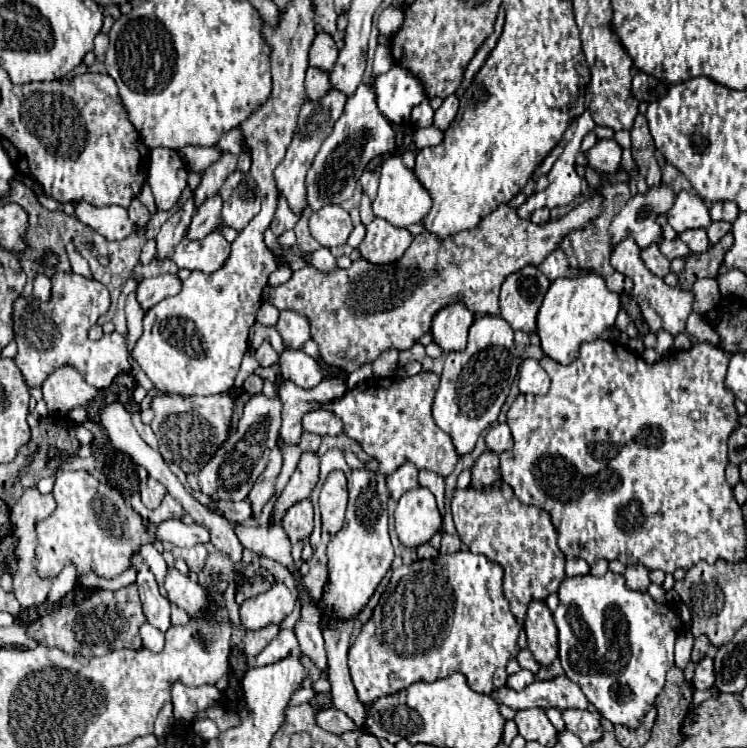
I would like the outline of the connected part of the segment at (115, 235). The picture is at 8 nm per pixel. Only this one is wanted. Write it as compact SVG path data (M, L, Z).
M86 201L76 203L76 217L92 227L94 231L102 233L108 241L124 239L136 231L134 223L130 223L128 213L124 207L110 205L110 207L94 207Z

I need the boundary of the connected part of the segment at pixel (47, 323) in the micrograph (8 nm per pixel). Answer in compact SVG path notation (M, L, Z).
M56 273L52 277L52 297L50 301L40 301L36 297L20 297L14 303L14 333L18 343L18 363L24 379L30 387L42 387L44 379L62 365L76 367L84 381L96 389L108 387L116 375L130 371L126 339L120 333L104 335L98 341L88 339L88 331L96 319L110 307L108 289L76 273Z

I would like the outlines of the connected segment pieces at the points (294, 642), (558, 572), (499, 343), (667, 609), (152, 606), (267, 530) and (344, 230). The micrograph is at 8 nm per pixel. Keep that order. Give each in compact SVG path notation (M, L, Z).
M282 629L278 633L278 637L254 659L256 665L270 665L270 663L276 663L280 659L286 659L290 657L292 653L298 653L298 639L296 639L296 633L294 629Z
M496 481L484 489L456 489L452 515L458 537L470 551L482 553L504 567L504 597L520 625L532 599L544 601L550 593L558 591L564 579L564 555L556 545L558 533L550 515L544 509L522 505L508 483Z
M496 315L476 317L470 327L466 349L448 353L432 405L432 415L436 425L452 437L458 455L470 453L480 433L498 419L498 413L510 393L510 385L516 379L518 365L520 357L514 345L514 331Z
M608 571L602 577L582 575L564 579L558 591L558 609L554 621L558 627L558 645L566 677L574 681L586 699L614 725L638 727L644 715L654 705L654 699L664 687L668 667L674 663L674 643L682 631L682 623L670 605L656 603L648 593L632 591L624 585L624 577Z
M134 555L132 567L138 569L136 583L140 589L140 599L142 599L142 607L144 607L144 615L148 617L148 623L160 631L168 631L170 629L170 601L160 595L154 575L150 573L148 565L142 561L140 555Z
M282 523L264 525L264 527L258 527L258 529L234 525L234 529L236 529L236 535L238 535L240 543L246 549L252 549L252 551L268 557L268 559L274 559L274 561L282 563L290 571L296 571L296 565L290 557L290 541L286 539Z
M326 205L310 217L310 231L322 247L332 249L346 245L348 235L352 233L352 221L348 211L340 205Z

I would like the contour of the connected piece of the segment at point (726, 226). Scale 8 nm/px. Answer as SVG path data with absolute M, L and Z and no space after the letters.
M718 221L718 223L710 223L710 227L706 229L708 231L708 239L710 239L710 245L716 245L728 231L730 231L730 223L726 221Z

